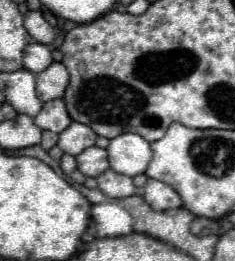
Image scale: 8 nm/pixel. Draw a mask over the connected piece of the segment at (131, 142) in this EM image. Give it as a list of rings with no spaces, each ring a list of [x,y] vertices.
[[[122,133],[114,137],[108,145],[110,169],[126,177],[136,177],[146,171],[152,159],[150,143],[136,133]]]

